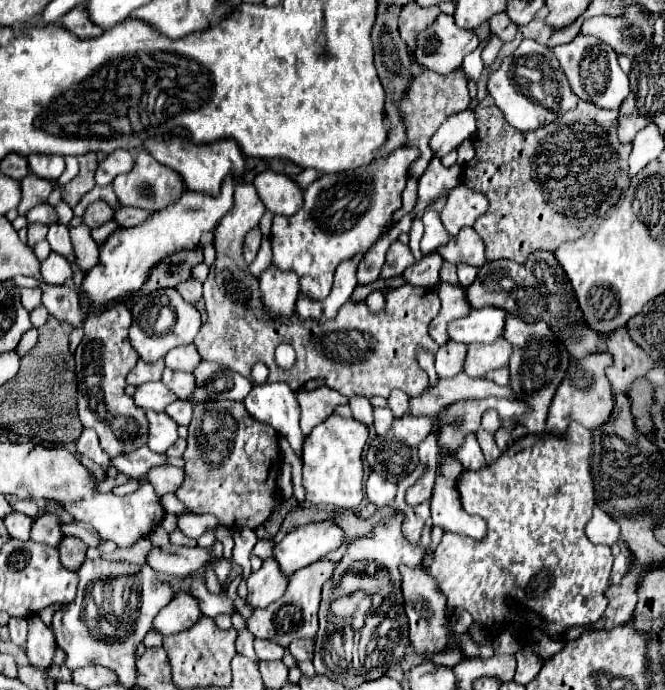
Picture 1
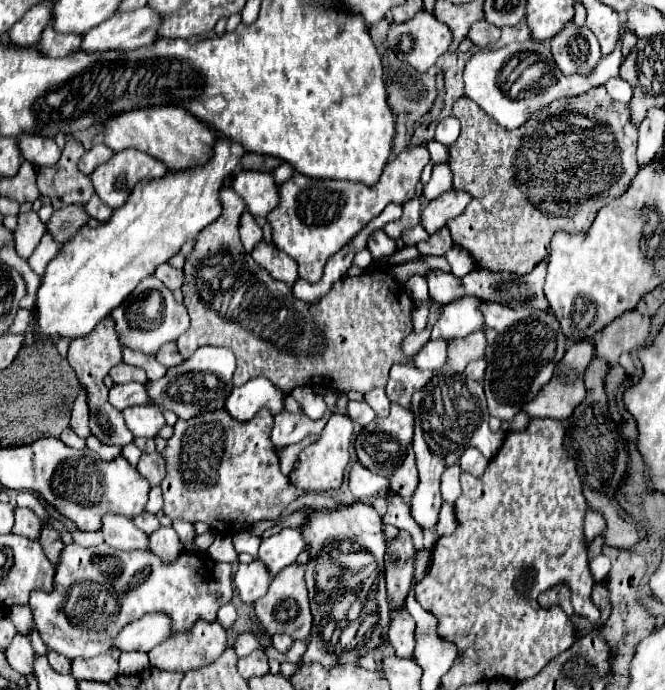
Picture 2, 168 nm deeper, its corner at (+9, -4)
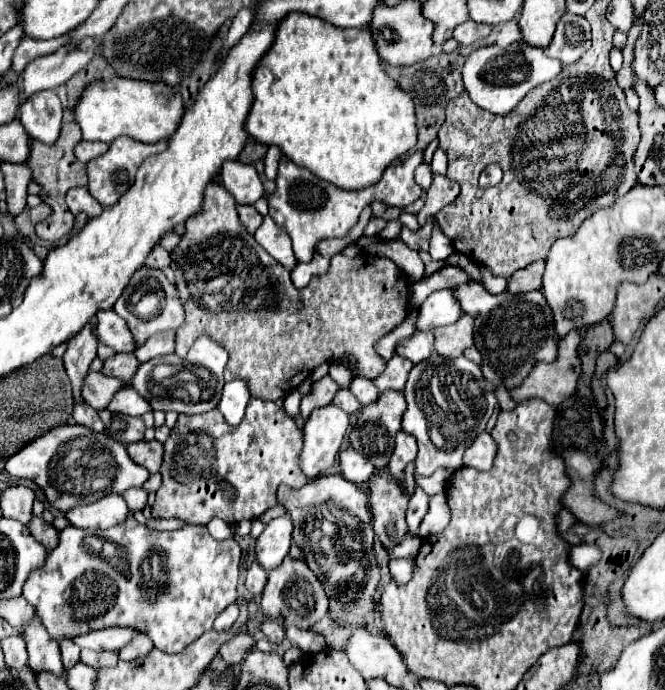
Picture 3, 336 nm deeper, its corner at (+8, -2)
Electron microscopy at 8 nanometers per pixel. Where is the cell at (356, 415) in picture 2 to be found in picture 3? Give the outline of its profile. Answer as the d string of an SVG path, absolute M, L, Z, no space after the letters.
M341 389L341 391L335 395L333 403L335 403L339 409L347 411L349 415L351 415L351 413L359 413L359 411L361 411L361 403L357 401L357 397L355 397L351 391L345 391L345 389Z

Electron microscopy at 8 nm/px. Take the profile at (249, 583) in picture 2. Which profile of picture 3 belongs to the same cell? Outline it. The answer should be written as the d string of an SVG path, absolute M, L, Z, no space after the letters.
M255 561L249 571L247 571L247 579L245 579L245 587L251 595L261 595L263 587L267 585L267 571Z

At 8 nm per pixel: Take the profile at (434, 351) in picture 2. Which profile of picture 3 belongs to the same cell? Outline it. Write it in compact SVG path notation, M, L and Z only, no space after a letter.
M417 331L413 337L409 337L397 345L397 353L401 357L407 357L411 363L421 363L421 361L427 361L431 357L431 353L435 351L433 343L435 343L433 333Z

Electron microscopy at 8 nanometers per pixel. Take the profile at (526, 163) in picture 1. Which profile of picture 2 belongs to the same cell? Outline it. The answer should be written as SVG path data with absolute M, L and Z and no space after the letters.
M604 85L592 87L576 97L558 99L542 111L554 111L554 115L542 117L536 111L522 127L506 131L468 97L460 97L452 107L452 117L460 121L462 131L460 137L448 145L448 167L454 175L454 189L470 193L472 201L466 205L466 211L450 219L446 227L454 243L464 247L480 269L492 273L508 271L514 275L530 273L536 263L548 257L550 239L556 231L584 233L590 229L596 213L622 195L640 169L636 161L638 129L630 119L630 109L614 103Z

